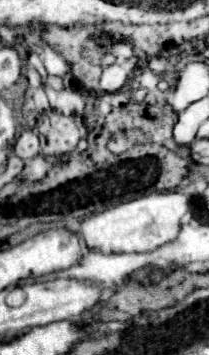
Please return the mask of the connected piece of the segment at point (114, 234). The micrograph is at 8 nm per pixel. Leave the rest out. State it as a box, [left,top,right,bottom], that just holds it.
[77,192,189,252]

